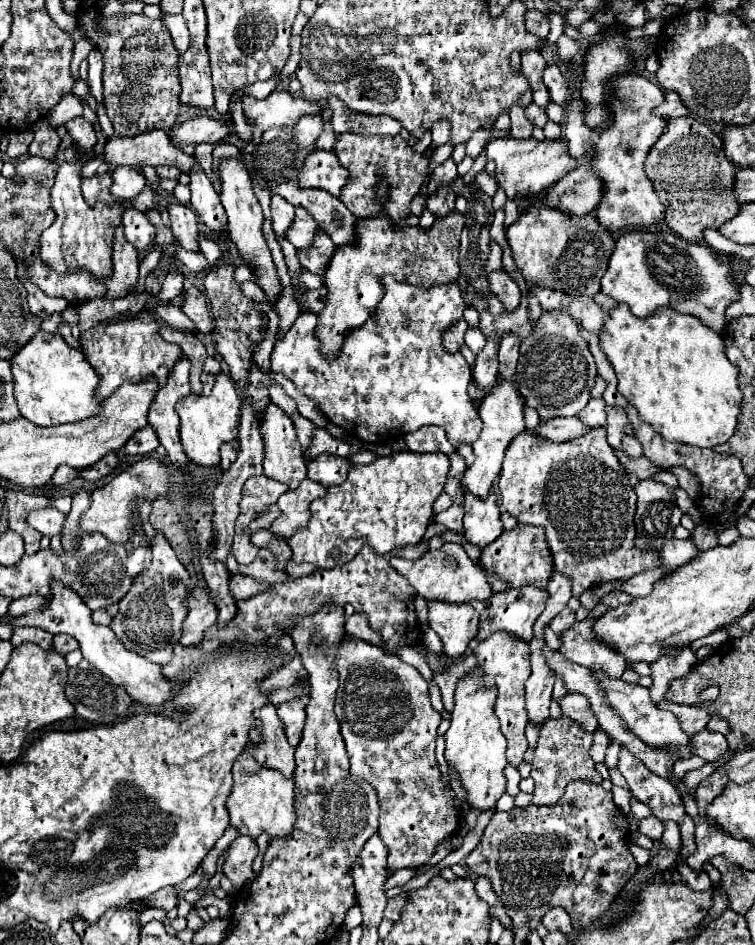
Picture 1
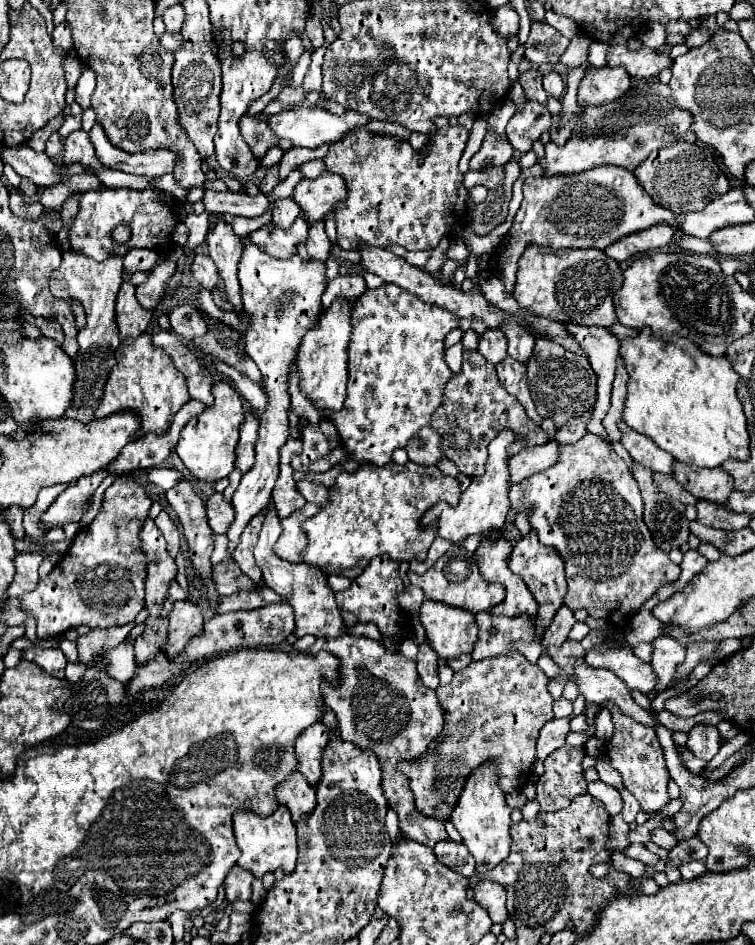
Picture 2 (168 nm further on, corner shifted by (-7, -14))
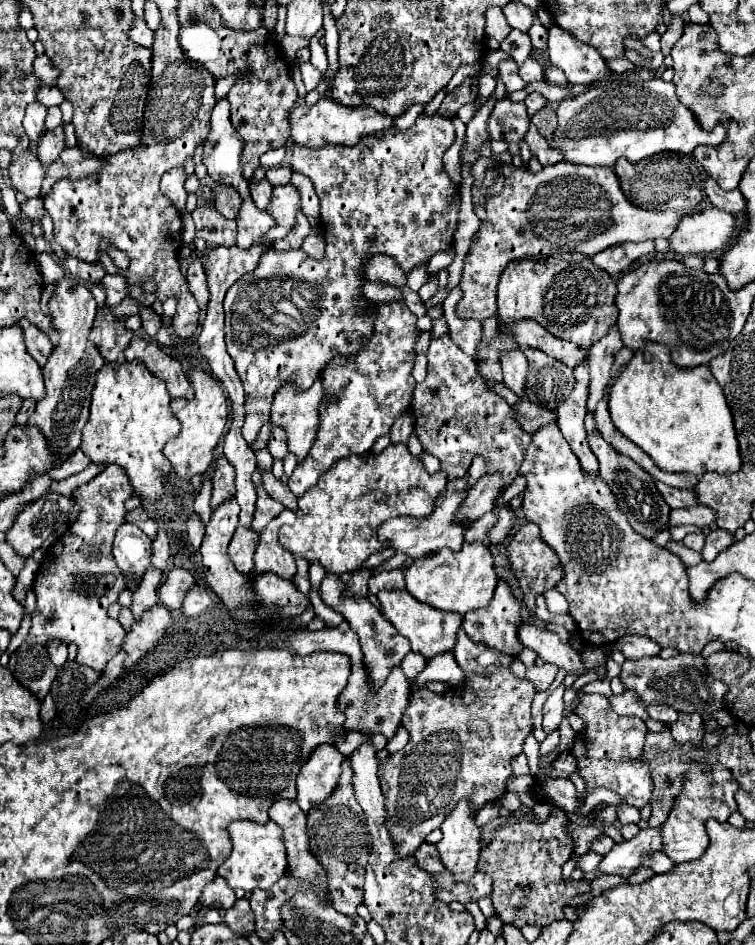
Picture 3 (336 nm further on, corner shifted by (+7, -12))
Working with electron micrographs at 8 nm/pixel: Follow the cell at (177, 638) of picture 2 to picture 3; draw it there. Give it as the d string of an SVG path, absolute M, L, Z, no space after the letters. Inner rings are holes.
M154 605L152 609L148 609L148 611L142 615L142 621L140 621L140 623L134 623L132 631L126 633L126 637L128 637L128 641L124 643L124 651L128 653L128 657L126 657L126 667L136 665L136 663L144 657L144 653L148 653L152 647L158 645L158 639L166 633L166 629L168 629L170 623L172 623L172 613L170 613L164 605Z

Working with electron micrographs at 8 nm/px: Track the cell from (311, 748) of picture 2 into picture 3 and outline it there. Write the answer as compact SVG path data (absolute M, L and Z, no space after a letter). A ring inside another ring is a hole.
M326 743L318 745L310 753L308 761L302 765L296 777L296 801L300 803L304 813L308 813L308 809L318 801L324 801L328 793L332 793L332 787L336 787L340 775L342 759L344 755L336 747Z

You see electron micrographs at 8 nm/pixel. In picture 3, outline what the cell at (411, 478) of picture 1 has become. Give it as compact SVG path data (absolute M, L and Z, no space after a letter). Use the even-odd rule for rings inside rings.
M388 445L382 453L364 453L364 457L344 457L336 461L336 465L332 465L320 477L320 481L304 493L302 499L298 499L298 519L294 525L280 527L280 545L296 557L304 557L308 563L320 563L328 573L352 573L372 553L380 551L386 545L378 539L378 529L386 519L398 515L424 517L432 513L432 505L446 491L446 483L448 479L442 471L430 475L424 465L408 451L406 445Z

